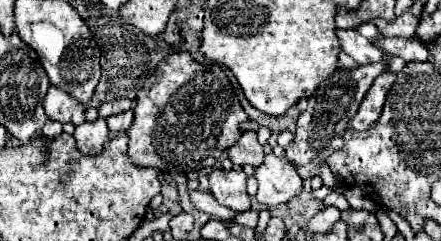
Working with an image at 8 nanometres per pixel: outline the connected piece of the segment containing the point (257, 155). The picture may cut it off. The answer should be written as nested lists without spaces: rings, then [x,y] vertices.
[[[243,132],[241,138],[227,150],[229,152],[229,160],[237,166],[245,166],[245,164],[263,164],[263,146],[257,142],[257,132]]]

